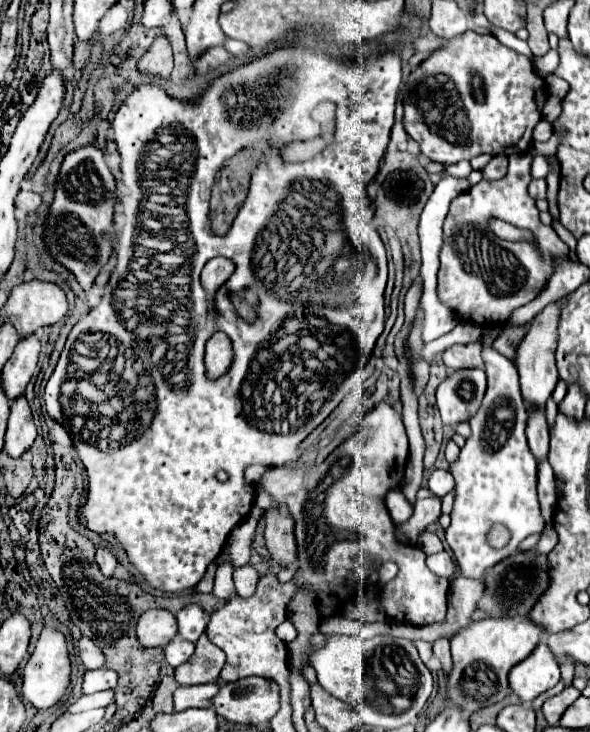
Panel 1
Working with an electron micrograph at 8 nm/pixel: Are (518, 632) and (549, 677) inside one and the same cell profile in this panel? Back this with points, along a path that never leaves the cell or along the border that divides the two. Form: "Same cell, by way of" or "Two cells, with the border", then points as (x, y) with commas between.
Two cells, with the border (511, 694), (508, 681), (509, 672), (513, 669), (513, 666), (527, 658), (540, 644), (540, 641), (543, 640)

